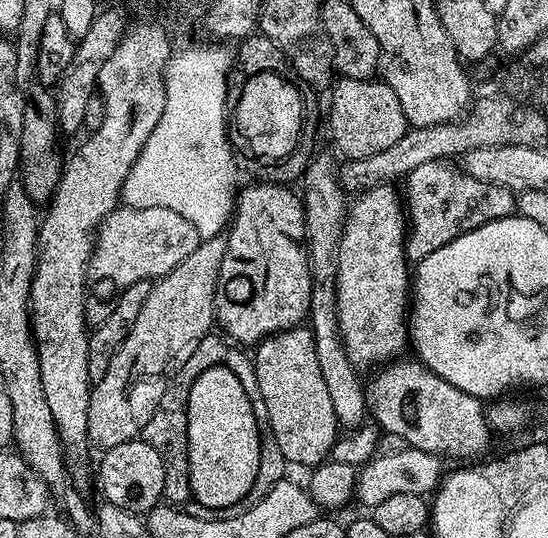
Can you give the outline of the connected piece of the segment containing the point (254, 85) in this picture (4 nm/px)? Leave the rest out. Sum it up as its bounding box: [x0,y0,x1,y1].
[234,71,303,161]

